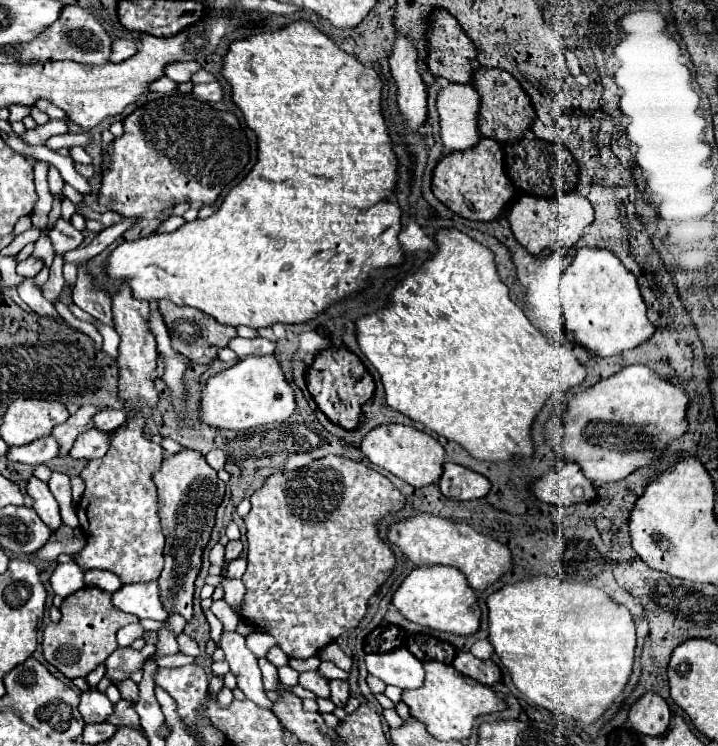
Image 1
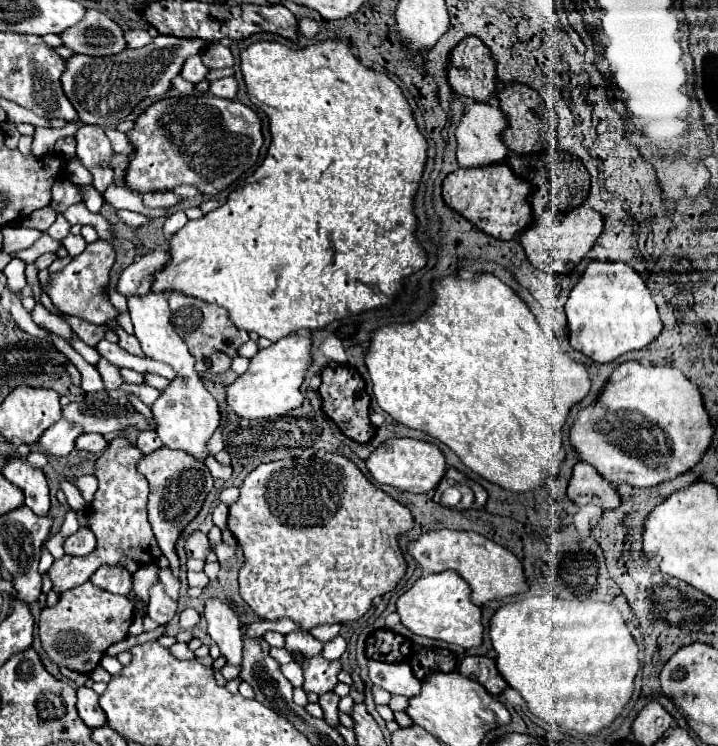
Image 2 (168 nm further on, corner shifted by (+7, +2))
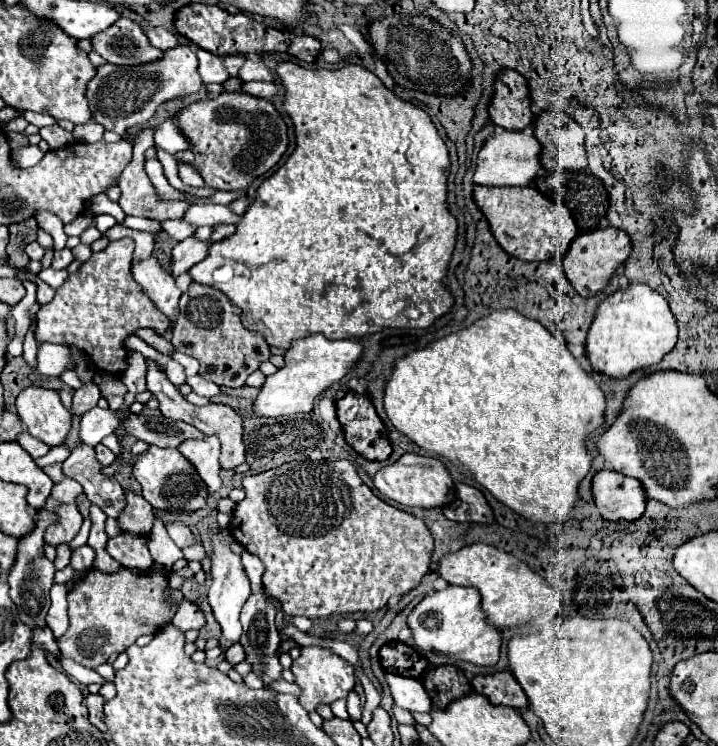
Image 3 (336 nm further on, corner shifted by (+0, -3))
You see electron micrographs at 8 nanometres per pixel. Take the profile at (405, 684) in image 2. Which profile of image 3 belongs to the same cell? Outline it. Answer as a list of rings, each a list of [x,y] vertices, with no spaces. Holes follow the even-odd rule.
[[[391,672],[385,674],[385,680],[389,684],[391,696],[397,706],[409,712],[429,712],[431,702],[429,702],[429,694],[425,694],[425,688],[421,686],[421,680],[405,678]]]

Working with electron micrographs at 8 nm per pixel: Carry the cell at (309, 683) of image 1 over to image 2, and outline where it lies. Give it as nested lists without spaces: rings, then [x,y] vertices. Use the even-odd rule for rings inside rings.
[[[320,653],[306,657],[302,655],[300,661],[302,669],[304,669],[304,691],[306,693],[328,693],[338,685],[338,673],[342,671],[342,661],[334,659],[328,661],[324,659]]]

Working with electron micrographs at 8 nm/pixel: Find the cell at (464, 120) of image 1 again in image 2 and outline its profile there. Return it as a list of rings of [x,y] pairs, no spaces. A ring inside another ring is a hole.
[[[472,103],[466,105],[466,113],[456,129],[456,139],[458,139],[458,163],[464,169],[472,169],[472,167],[488,167],[488,165],[498,165],[504,163],[508,157],[508,147],[502,141],[502,133],[508,129],[508,119],[506,115],[500,111],[500,107],[496,103],[490,105],[482,105],[482,103]]]

